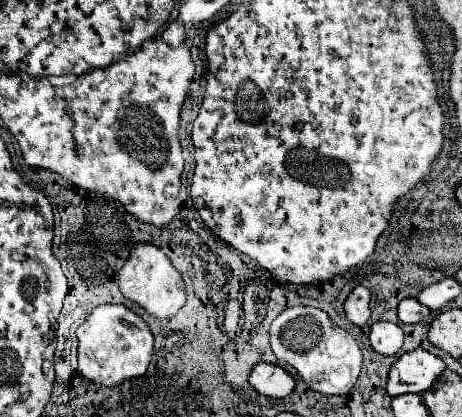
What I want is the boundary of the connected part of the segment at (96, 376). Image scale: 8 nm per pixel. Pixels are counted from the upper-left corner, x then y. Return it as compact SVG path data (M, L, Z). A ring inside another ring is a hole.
M121 304L97 306L77 328L79 372L85 380L99 386L117 386L145 374L153 354L153 334L149 326Z

